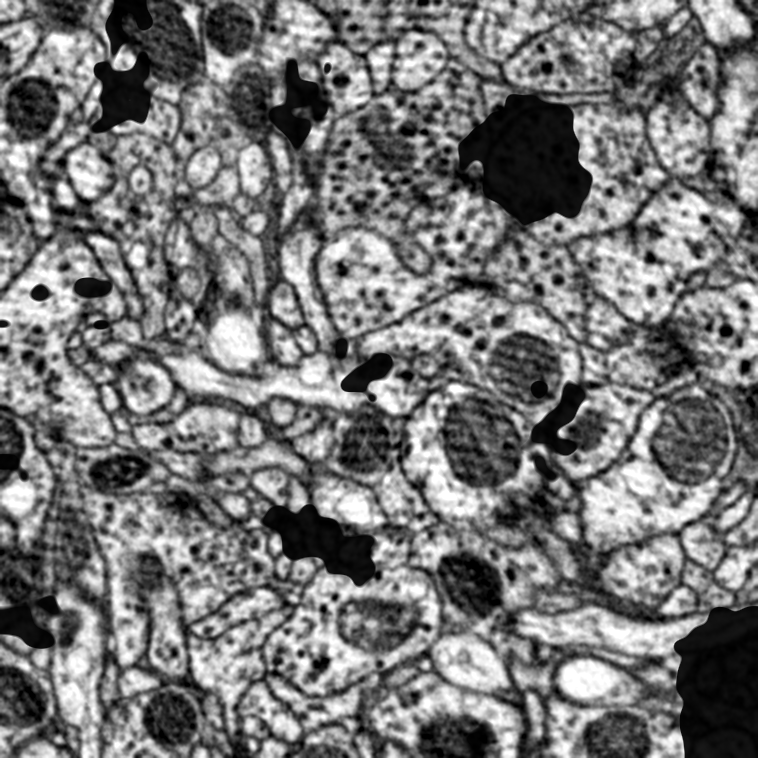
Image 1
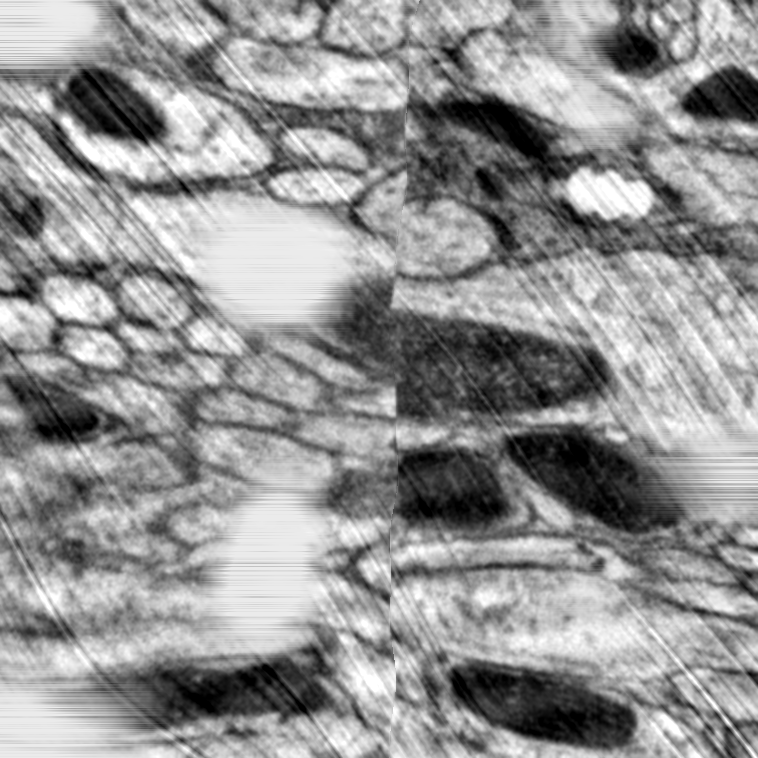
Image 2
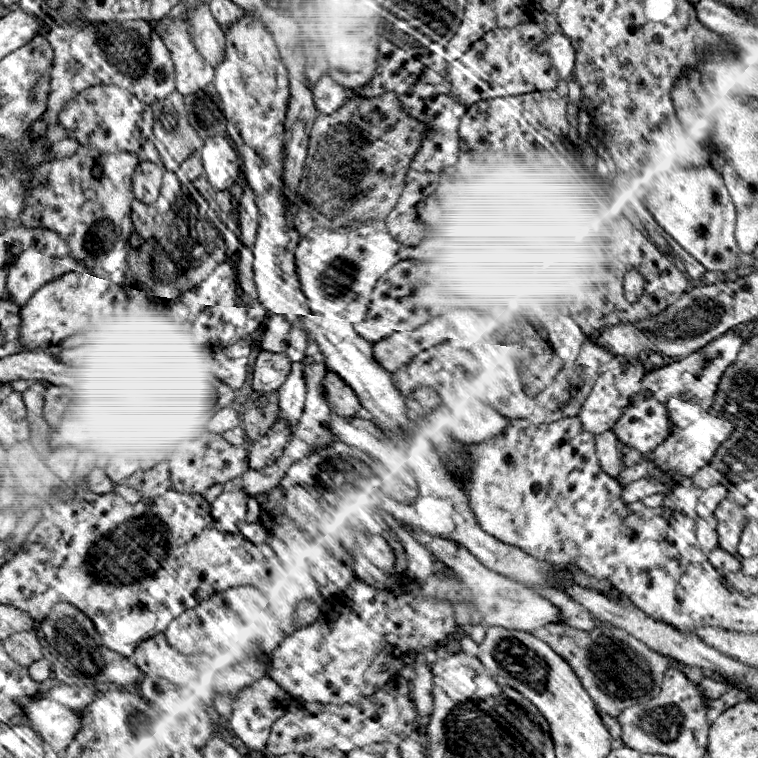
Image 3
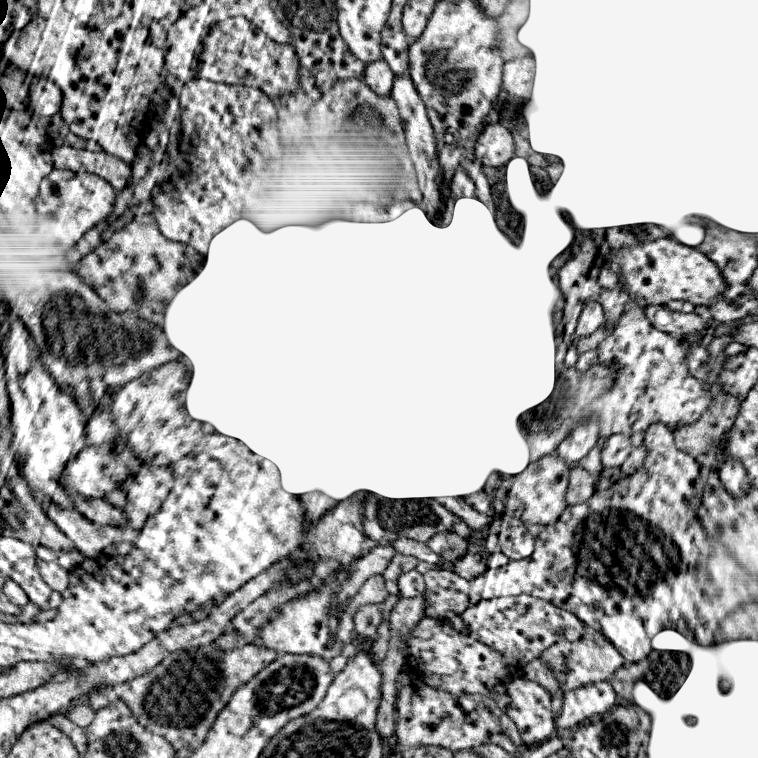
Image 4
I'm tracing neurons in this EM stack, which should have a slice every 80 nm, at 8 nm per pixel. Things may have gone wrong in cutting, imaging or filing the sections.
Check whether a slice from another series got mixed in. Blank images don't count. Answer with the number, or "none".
2

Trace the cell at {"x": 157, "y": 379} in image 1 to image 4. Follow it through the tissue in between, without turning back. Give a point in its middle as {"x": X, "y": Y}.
{"x": 577, "y": 443}

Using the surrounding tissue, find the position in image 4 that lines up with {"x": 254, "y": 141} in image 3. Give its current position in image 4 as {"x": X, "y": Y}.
{"x": 453, "y": 125}

